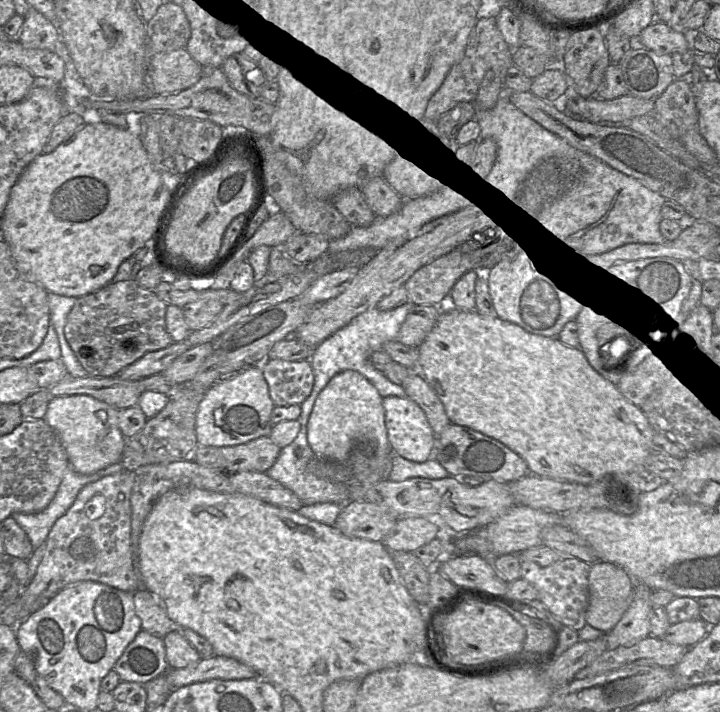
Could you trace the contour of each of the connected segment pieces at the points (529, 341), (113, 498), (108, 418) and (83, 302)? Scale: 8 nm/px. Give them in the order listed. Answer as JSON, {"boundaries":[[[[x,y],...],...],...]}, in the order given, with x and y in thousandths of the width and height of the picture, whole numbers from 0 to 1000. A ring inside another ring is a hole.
{"boundaries":[[[[625,424],[614,428],[618,433],[606,456],[585,485],[581,486],[579,521],[608,555],[625,594],[654,601],[699,622],[732,650],[735,666],[749,670],[793,678],[821,680],[849,664],[899,663],[894,660],[894,647],[907,633],[906,617],[910,610],[907,600],[888,572],[874,565],[856,541],[839,532],[819,514],[806,489],[788,486],[775,473],[761,473],[733,466],[719,455],[693,445],[678,445],[661,435],[643,437],[621,431],[622,428],[625,428]]],[[[185,657],[149,667],[119,680],[108,692],[97,713],[74,736],[64,758],[63,775],[47,810],[31,829],[33,838],[71,841],[89,824],[110,816],[131,816],[168,830],[186,833],[192,829],[192,812],[182,772],[181,694],[186,680]]],[[[124,555],[74,558],[61,584],[78,607],[93,638],[97,656],[115,667],[129,666],[168,647],[175,615],[164,600],[165,574]]],[[[186,392],[153,397],[110,417],[89,459],[90,475],[107,506],[129,529],[157,529],[204,496],[228,490],[242,479],[231,462],[232,427]]]]}

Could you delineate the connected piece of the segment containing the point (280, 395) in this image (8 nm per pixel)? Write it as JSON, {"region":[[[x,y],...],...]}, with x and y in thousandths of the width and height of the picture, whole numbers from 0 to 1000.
{"region":[[[372,503],[363,517],[382,570],[417,569],[432,553],[436,524],[429,506]]]}

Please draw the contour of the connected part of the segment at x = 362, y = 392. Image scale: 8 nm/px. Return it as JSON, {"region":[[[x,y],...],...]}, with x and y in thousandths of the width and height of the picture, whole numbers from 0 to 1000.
{"region":[[[492,520],[464,527],[443,552],[426,598],[426,619],[439,642],[481,649],[496,624],[508,621],[526,640],[544,640],[539,618],[532,558],[508,529]]]}

